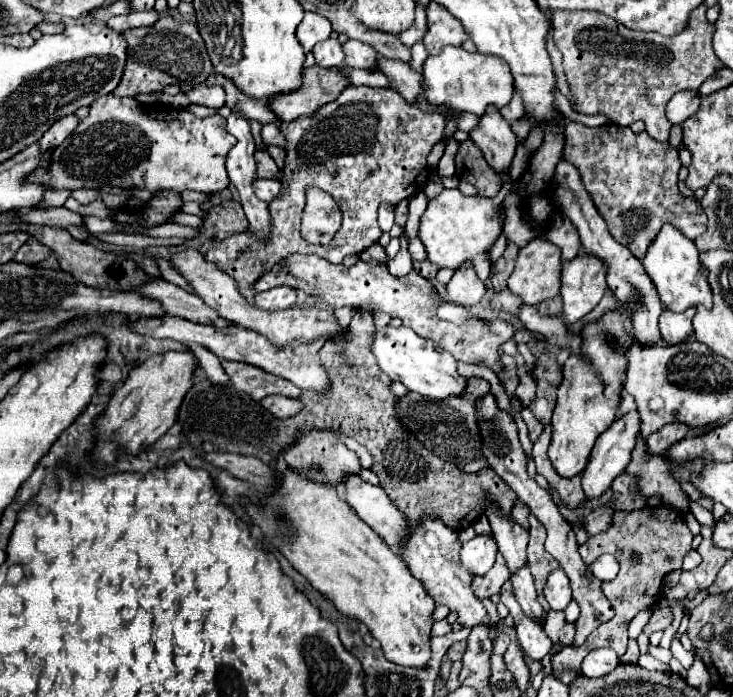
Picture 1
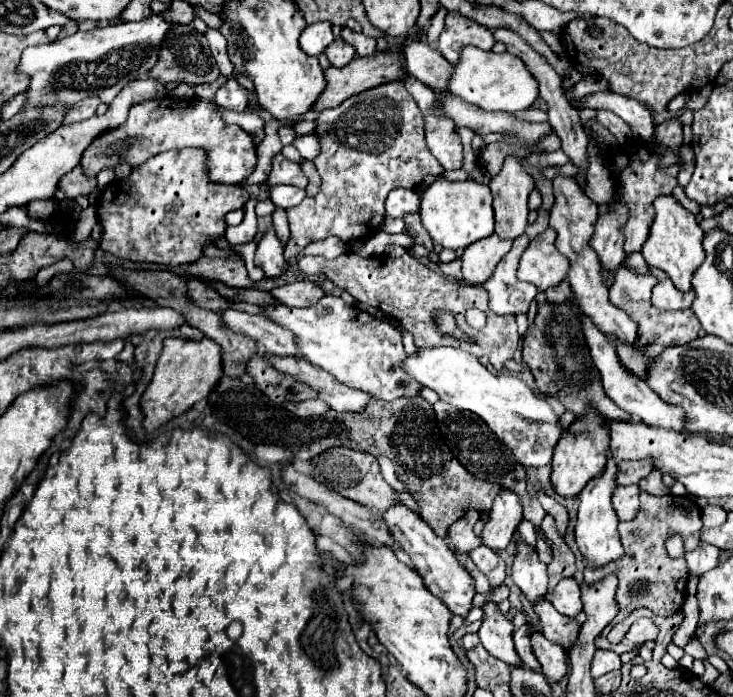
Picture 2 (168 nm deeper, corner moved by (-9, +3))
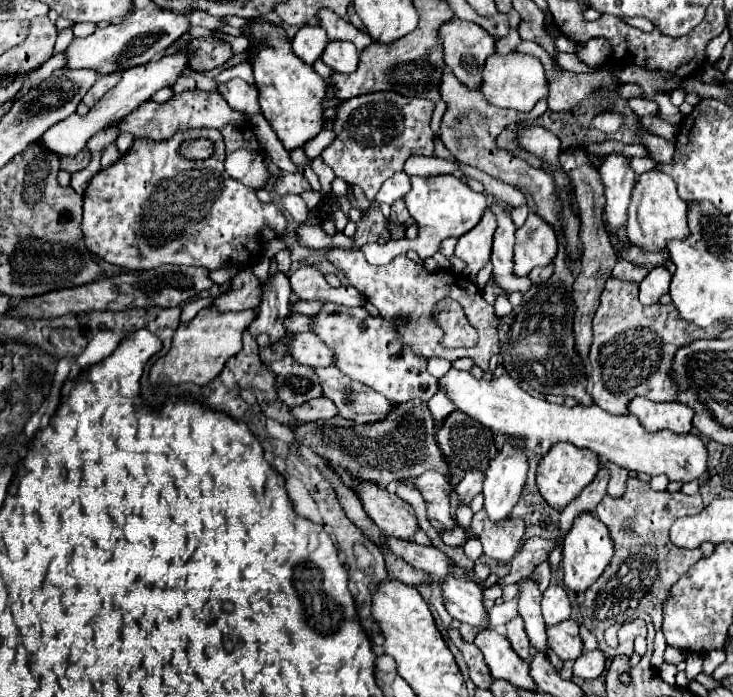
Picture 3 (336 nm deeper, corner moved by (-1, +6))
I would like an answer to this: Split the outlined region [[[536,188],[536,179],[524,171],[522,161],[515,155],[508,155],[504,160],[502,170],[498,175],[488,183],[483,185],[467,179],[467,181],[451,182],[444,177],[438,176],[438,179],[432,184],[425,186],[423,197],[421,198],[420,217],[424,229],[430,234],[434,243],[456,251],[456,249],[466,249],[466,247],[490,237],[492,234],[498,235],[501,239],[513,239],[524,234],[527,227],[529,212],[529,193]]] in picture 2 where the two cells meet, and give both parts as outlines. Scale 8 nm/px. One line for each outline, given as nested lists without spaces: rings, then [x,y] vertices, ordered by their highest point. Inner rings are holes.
[[[508,155],[504,160],[502,170],[488,183],[493,196],[495,216],[495,234],[501,239],[513,239],[524,234],[527,227],[529,212],[529,193],[536,188],[536,179],[524,171],[522,161],[515,155]]]
[[[441,175],[424,189],[419,214],[424,229],[435,244],[454,251],[465,250],[473,243],[495,234],[493,196],[488,185],[470,178],[451,182]]]

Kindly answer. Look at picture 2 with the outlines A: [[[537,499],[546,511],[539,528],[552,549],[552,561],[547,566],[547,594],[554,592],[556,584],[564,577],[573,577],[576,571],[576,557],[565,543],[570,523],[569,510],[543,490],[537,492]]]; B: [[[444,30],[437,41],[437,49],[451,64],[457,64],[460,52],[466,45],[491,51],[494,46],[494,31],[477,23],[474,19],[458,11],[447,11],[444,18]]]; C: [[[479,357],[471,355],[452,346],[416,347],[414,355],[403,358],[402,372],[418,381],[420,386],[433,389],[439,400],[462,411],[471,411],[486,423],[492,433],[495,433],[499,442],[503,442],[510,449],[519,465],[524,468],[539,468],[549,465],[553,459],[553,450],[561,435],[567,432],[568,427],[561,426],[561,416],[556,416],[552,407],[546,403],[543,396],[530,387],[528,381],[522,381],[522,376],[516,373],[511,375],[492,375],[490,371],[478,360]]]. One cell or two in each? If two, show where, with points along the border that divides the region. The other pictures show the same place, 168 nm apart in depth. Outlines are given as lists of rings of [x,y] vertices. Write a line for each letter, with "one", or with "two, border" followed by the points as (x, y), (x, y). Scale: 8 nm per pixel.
A: two, border (547, 514), (553, 518), (557, 533), (564, 538)
B: one
C: one

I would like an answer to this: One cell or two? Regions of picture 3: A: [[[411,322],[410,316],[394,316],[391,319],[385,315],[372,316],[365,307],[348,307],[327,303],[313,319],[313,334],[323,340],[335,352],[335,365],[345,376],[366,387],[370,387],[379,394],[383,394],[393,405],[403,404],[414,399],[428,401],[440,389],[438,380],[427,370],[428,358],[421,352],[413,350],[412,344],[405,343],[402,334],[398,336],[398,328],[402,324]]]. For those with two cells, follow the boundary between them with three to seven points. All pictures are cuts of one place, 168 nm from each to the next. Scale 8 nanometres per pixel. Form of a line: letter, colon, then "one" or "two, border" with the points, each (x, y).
A: one

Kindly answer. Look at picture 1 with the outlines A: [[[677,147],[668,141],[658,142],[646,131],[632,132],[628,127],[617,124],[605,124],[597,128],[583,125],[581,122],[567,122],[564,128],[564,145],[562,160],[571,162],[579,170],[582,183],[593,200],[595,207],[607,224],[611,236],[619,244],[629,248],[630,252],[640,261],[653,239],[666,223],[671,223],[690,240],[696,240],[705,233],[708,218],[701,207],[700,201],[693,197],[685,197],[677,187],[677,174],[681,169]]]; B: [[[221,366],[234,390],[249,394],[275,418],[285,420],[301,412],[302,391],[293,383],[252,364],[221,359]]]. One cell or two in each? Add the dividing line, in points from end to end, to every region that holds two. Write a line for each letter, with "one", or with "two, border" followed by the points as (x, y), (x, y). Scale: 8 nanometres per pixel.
A: one
B: two, border (299, 399), (279, 394), (269, 394), (259, 401)

